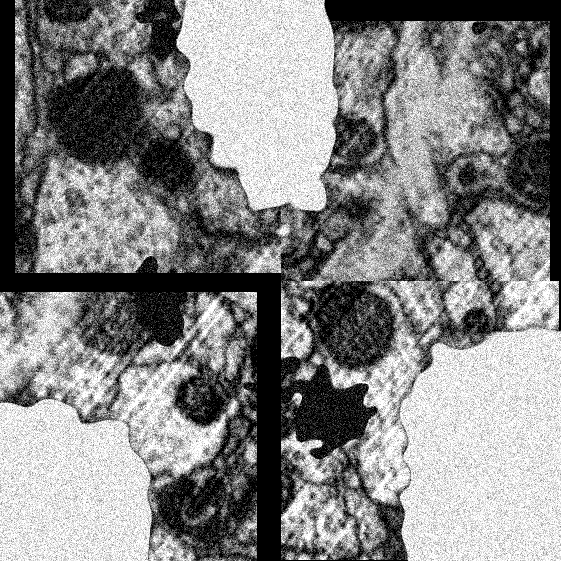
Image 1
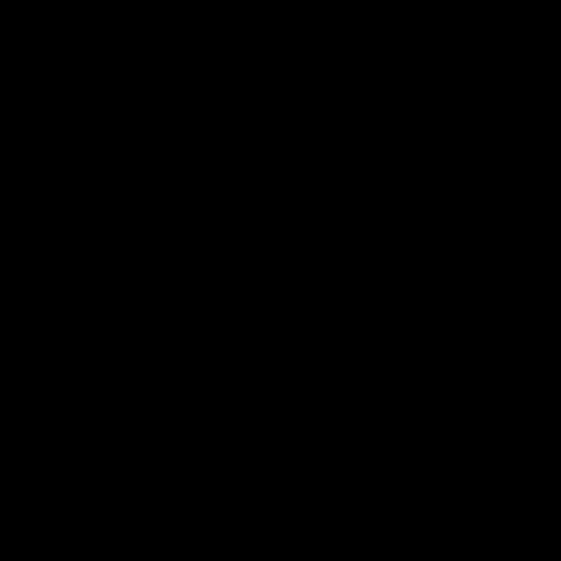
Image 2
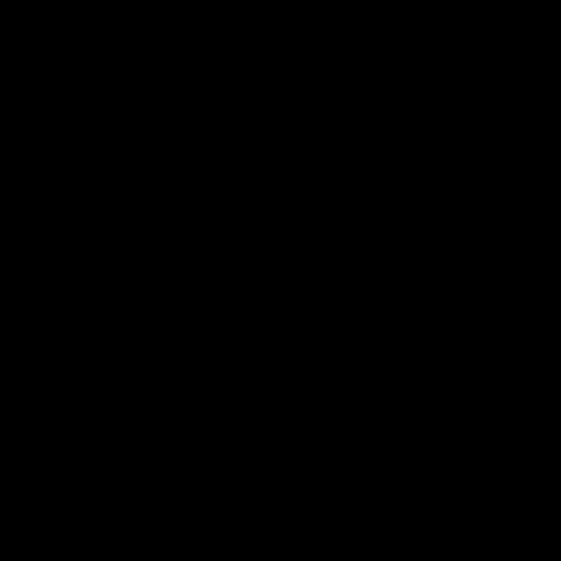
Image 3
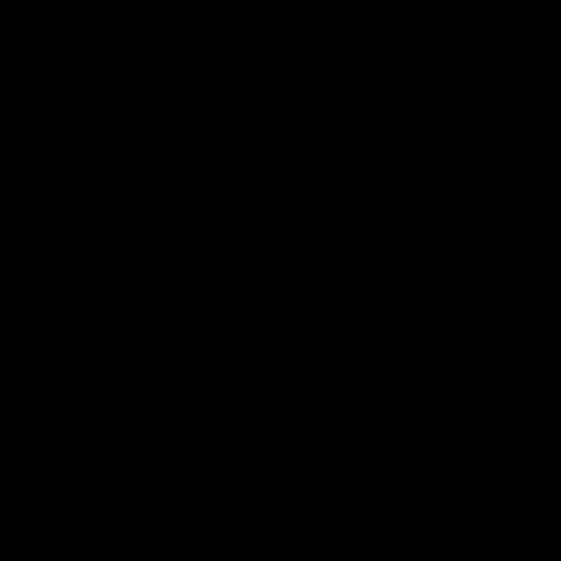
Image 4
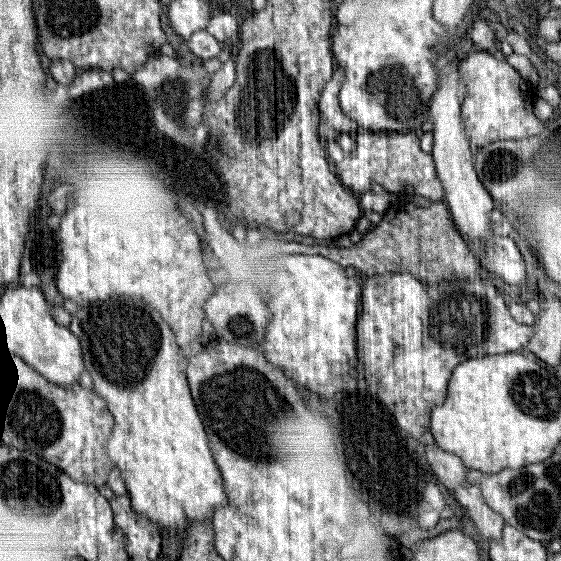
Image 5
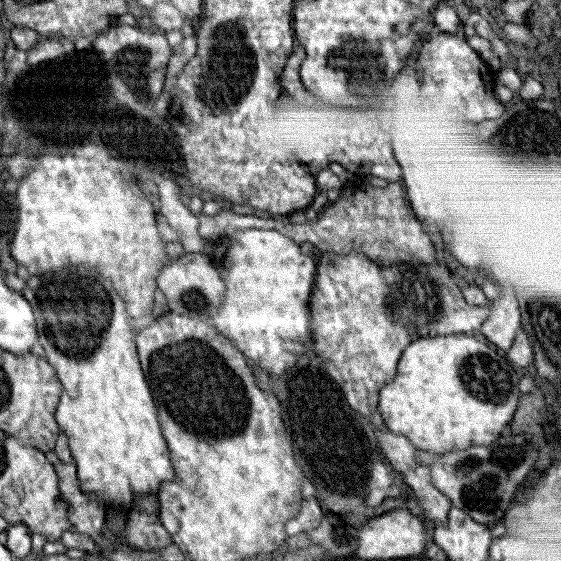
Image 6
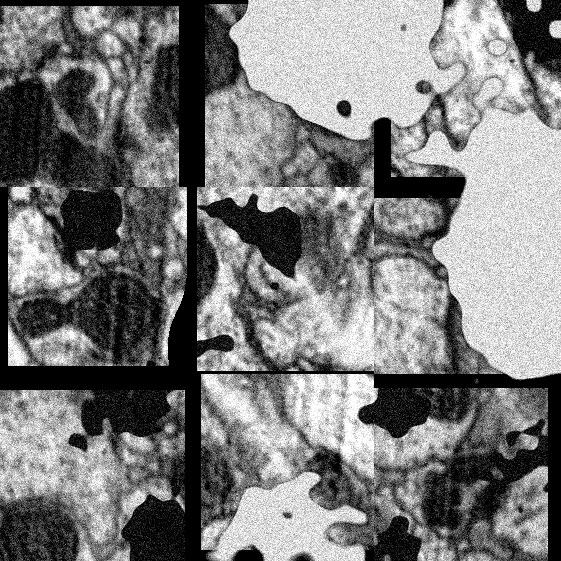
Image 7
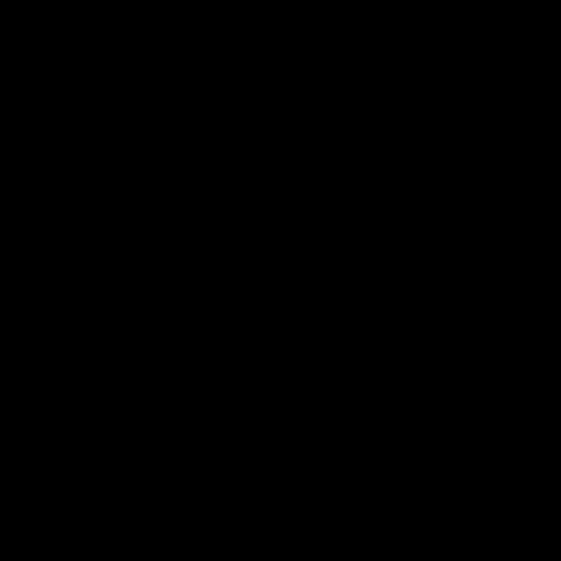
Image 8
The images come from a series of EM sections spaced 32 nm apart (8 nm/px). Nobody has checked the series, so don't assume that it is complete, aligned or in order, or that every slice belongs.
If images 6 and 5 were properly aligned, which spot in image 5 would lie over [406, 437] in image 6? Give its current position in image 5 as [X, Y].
[459, 457]

